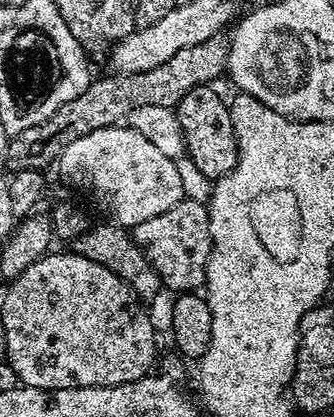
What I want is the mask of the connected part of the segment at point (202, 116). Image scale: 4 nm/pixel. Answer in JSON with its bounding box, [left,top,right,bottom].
[176,85,237,181]

